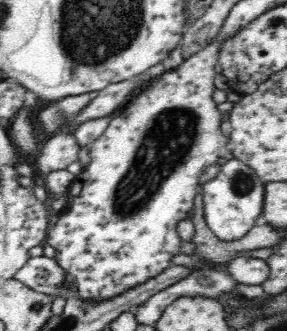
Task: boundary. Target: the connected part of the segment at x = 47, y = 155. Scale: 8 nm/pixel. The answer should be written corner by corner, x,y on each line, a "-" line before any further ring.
65,131
52,136
46,140
40,156
37,159
37,173
44,176
58,169
66,169
70,163
78,160
81,145
77,142
76,136
73,133

